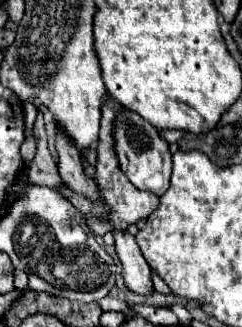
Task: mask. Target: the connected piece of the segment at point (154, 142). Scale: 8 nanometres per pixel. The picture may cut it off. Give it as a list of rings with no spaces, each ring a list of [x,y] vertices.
[[[123,110],[115,118],[115,150],[119,156],[121,170],[125,176],[139,188],[139,190],[149,190],[155,196],[161,196],[169,188],[169,178],[171,178],[171,154],[169,154],[169,144],[159,136],[157,128],[153,128],[147,120],[143,120],[137,112]]]

